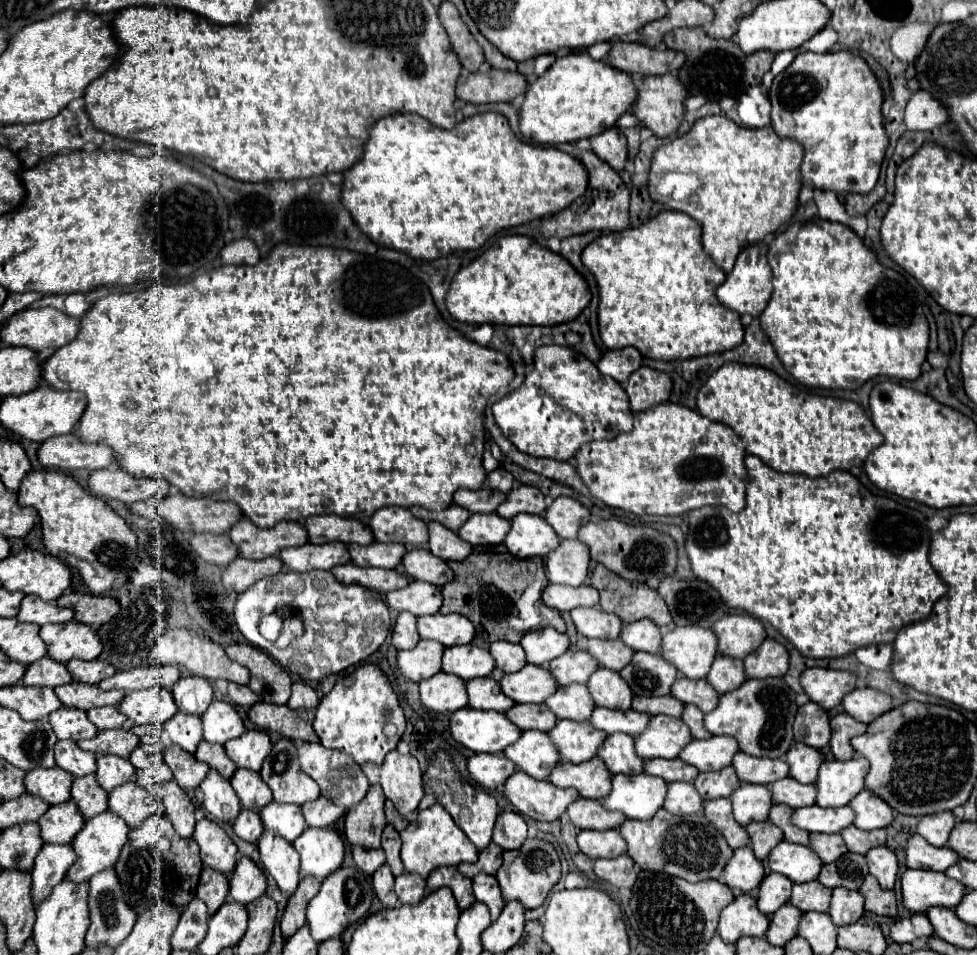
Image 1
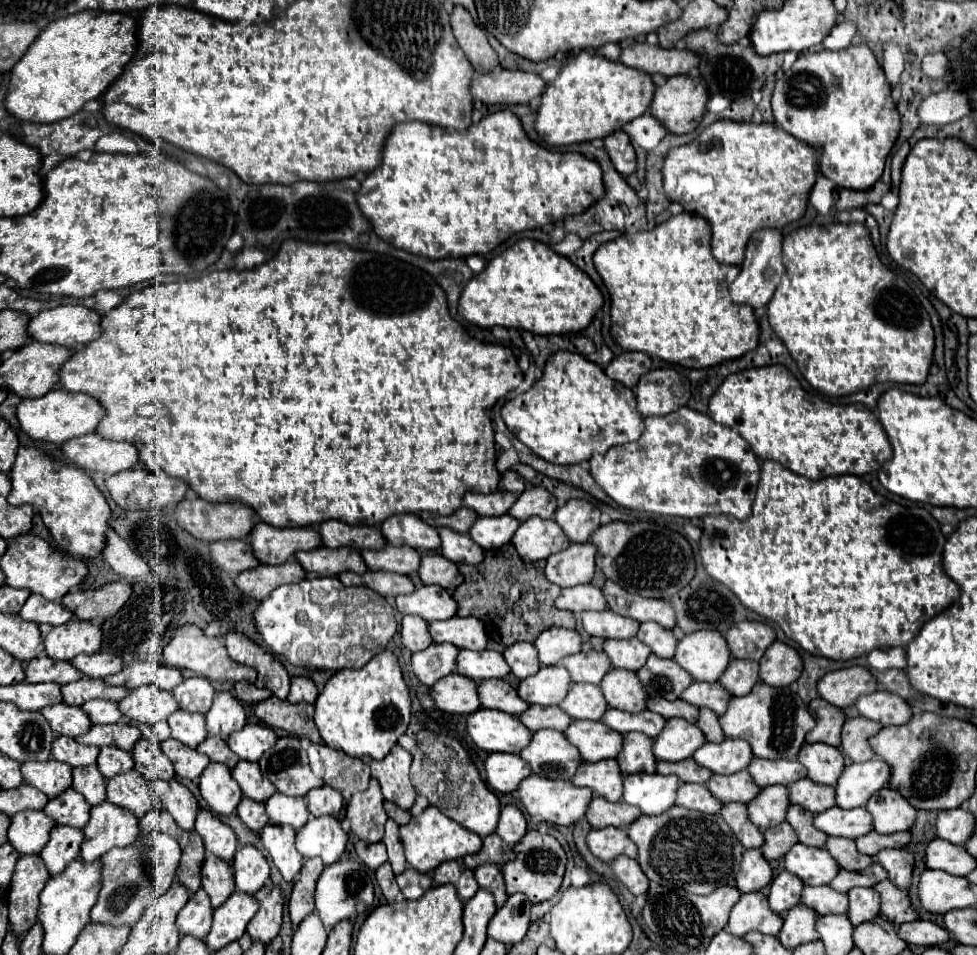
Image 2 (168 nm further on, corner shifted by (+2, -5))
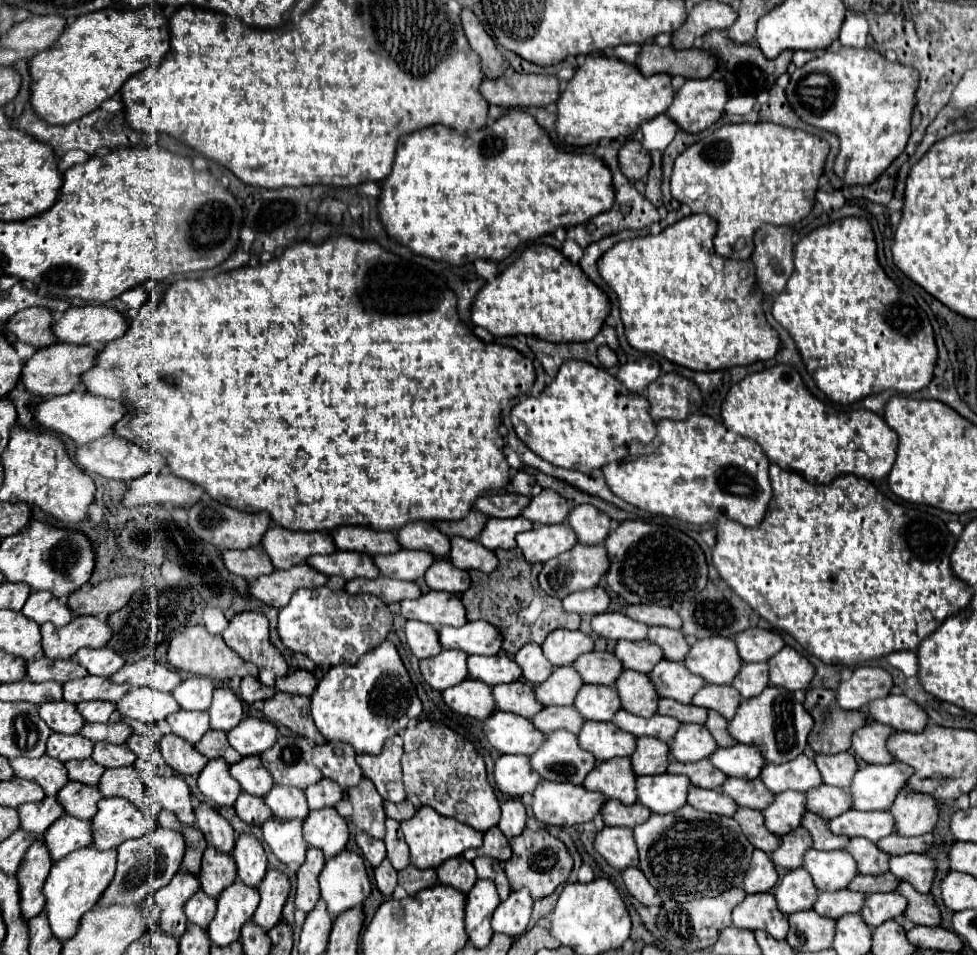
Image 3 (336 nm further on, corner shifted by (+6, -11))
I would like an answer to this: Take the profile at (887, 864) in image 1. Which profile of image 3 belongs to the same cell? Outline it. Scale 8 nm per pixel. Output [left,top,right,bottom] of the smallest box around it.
[890,853,936,893]

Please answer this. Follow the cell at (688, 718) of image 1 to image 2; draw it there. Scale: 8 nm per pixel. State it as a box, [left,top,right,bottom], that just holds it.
[696,709,724,743]

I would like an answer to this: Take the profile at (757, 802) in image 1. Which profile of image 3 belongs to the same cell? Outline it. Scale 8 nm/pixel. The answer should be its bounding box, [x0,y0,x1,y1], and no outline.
[764,791,806,835]

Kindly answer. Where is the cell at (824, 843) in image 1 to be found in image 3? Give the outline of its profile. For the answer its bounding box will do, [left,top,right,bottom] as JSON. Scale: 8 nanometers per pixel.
[846,837,890,875]

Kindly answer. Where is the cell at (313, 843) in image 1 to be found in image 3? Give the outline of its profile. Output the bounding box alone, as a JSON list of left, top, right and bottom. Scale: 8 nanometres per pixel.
[304,807,350,859]

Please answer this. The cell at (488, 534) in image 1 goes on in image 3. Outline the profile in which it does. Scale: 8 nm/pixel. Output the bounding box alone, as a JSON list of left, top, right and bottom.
[478,517,534,549]

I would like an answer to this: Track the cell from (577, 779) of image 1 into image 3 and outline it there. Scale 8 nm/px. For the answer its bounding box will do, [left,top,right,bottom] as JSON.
[584,757,636,805]

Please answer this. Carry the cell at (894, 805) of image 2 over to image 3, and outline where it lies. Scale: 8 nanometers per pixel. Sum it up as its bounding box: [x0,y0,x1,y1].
[890,787,938,837]

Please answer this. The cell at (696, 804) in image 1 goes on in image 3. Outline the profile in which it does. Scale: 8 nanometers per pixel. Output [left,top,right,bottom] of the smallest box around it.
[688,787,738,817]

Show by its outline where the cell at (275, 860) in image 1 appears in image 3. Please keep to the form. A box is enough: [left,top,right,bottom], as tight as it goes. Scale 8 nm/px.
[264,817,306,871]

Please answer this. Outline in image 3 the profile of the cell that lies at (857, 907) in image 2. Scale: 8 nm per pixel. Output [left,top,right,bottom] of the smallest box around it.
[862,893,906,927]

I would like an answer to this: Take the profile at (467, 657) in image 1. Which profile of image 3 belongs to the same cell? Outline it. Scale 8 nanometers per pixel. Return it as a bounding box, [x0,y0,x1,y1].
[468,655,522,686]

